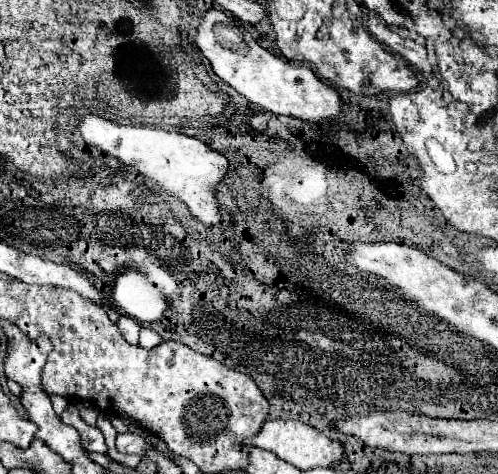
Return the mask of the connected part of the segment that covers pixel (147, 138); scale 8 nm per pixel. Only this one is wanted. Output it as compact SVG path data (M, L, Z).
M90 112L78 118L74 132L88 146L94 146L96 150L104 154L114 156L122 164L134 168L138 174L144 174L148 180L164 188L176 200L184 202L190 214L202 224L220 222L214 190L218 180L224 176L228 162L224 156L216 154L200 140L190 138L182 132L166 132L166 130L148 128L148 126L124 126Z

